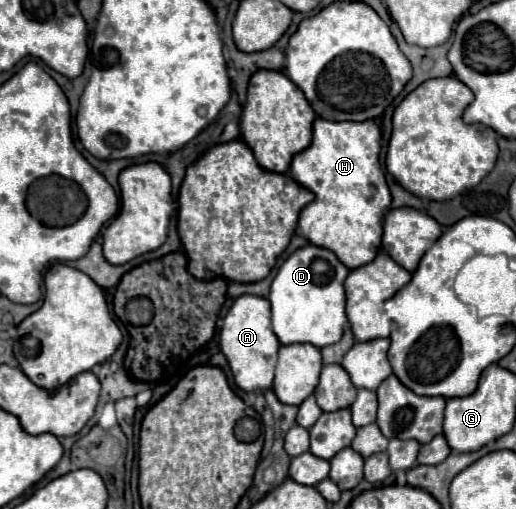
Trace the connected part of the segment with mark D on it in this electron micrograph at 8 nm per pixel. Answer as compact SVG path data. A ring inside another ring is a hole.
M306 244L298 248L276 272L270 286L270 304L272 304L272 330L278 336L280 344L314 344L324 348L336 344L342 338L346 326L344 312L344 280L348 268L336 258L334 252Z

